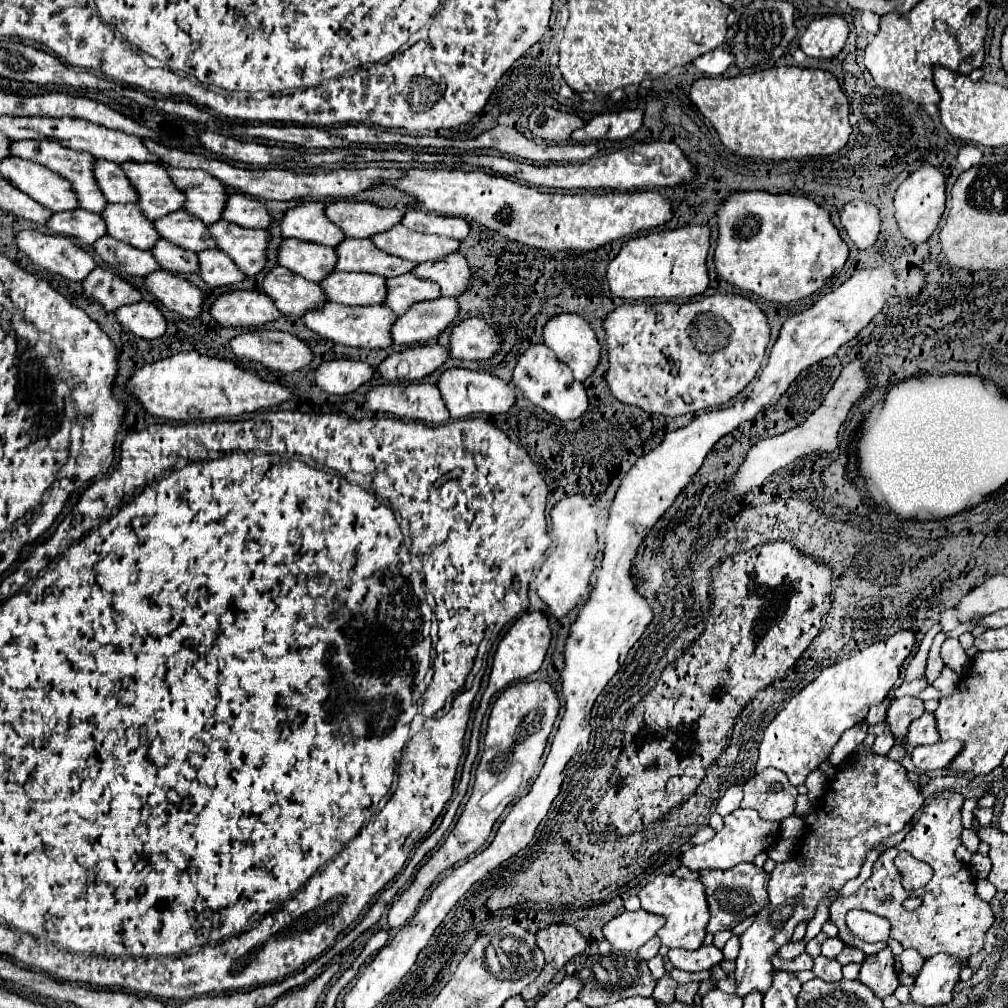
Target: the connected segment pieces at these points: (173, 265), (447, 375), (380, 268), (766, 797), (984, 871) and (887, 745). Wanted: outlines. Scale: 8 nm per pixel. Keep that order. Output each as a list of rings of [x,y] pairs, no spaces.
[[[159,239],[155,243],[155,249],[151,249],[151,255],[159,261],[161,269],[171,273],[195,273],[197,271],[197,257],[195,253],[181,249],[165,239]]]
[[[447,369],[441,373],[437,387],[441,391],[441,397],[447,405],[447,411],[453,419],[461,419],[473,413],[505,413],[515,403],[515,389],[505,383],[503,379],[485,373],[485,371],[469,371],[469,369]]]
[[[345,239],[335,247],[339,271],[361,271],[361,273],[375,273],[381,277],[397,277],[409,273],[415,263],[405,261],[395,255],[387,255],[379,251],[369,239]]]
[[[765,769],[745,783],[741,807],[755,809],[767,821],[783,821],[793,815],[797,789],[779,769]]]
[[[975,853],[967,867],[969,867],[969,873],[973,875],[973,879],[987,879],[987,875],[991,873],[991,859]]]
[[[881,733],[881,735],[877,735],[877,739],[873,743],[873,751],[877,755],[887,755],[893,745],[895,745],[895,737],[891,737],[889,733]]]

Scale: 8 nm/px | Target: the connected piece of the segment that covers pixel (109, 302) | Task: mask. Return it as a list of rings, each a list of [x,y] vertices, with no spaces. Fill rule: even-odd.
[[[95,267],[93,273],[83,279],[81,285],[85,295],[101,303],[107,311],[115,311],[121,305],[141,301],[141,293],[133,285],[103,267]]]

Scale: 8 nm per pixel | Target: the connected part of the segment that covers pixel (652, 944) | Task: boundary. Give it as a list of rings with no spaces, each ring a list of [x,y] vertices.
[[[653,937],[651,941],[647,941],[647,943],[637,951],[637,955],[639,955],[641,959],[645,959],[645,961],[651,961],[651,959],[659,953],[659,947],[661,947],[661,941],[659,941],[657,937]]]

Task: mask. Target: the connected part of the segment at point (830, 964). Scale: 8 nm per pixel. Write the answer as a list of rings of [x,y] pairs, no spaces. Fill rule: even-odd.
[[[817,957],[815,965],[813,965],[813,973],[815,977],[823,979],[823,981],[839,981],[841,975],[841,965],[835,959],[827,959],[827,957]]]

